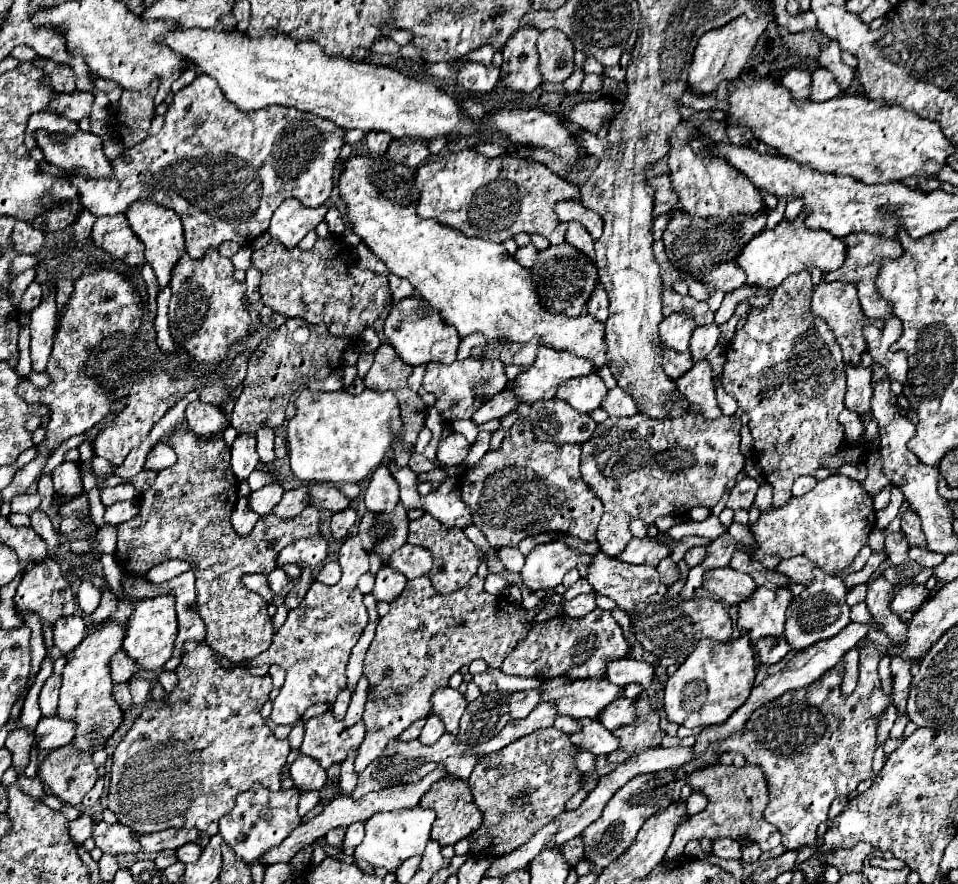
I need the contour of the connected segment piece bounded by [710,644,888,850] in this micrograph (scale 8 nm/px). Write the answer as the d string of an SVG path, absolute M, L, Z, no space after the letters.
M866 644L860 646L860 678L858 686L850 696L842 696L840 682L842 682L842 662L822 674L816 682L802 690L788 692L762 708L758 708L746 724L746 730L740 734L732 734L722 742L714 742L712 750L724 752L740 752L746 756L748 764L758 764L766 774L768 788L770 788L770 804L764 810L764 818L774 824L782 832L782 846L786 850L798 850L802 846L816 846L818 844L818 826L828 820L828 810L834 798L848 796L856 790L862 780L870 778L872 772L872 756L876 752L876 726L878 720L888 704L888 696L882 692L880 676L878 676L878 662L880 652L876 646Z

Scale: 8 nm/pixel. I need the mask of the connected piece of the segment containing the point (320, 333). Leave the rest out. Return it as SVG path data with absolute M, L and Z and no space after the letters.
M288 318L274 330L250 356L242 394L236 400L230 424L238 434L256 434L264 424L278 428L284 424L284 412L290 396L310 380L324 380L342 366L342 352L350 338L336 338L326 330L326 324L310 324L304 318Z

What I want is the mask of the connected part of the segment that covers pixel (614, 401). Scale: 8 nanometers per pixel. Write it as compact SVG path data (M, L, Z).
M618 386L608 390L606 398L602 400L602 408L610 416L634 416L634 414L638 414L638 408L636 408L634 400Z

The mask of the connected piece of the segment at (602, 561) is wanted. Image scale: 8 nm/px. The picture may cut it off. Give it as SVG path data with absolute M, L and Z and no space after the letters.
M598 550L592 556L586 580L590 582L590 586L598 594L604 594L604 596L612 598L624 612L632 612L638 602L646 600L650 594L656 594L656 590L660 586L660 576L658 576L656 568L650 568L650 566L632 566L632 564L620 562L616 558L610 558L608 554L602 554L602 550Z

